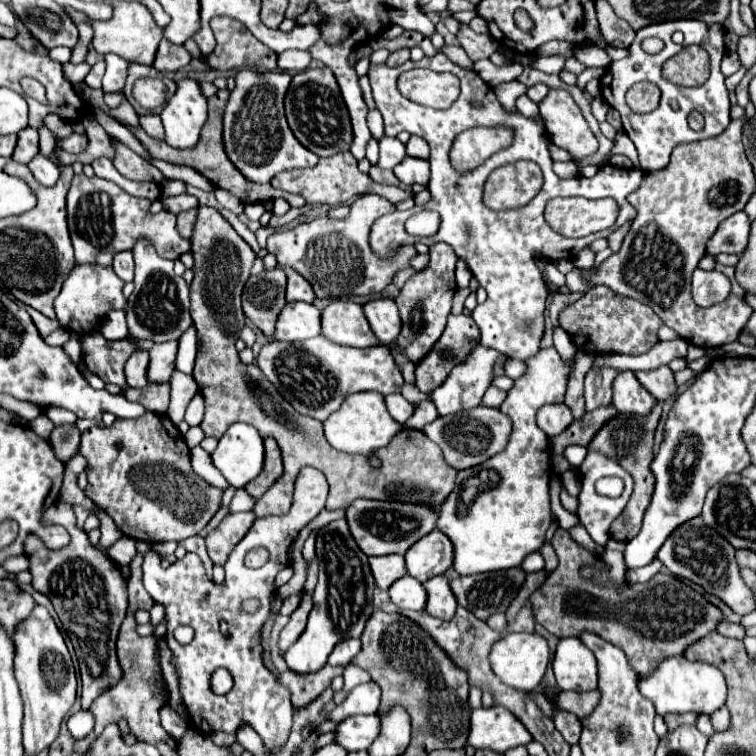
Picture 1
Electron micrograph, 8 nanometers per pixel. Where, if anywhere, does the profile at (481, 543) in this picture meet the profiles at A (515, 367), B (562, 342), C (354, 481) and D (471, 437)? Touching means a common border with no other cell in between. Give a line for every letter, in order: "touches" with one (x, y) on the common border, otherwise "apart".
A: touches (523, 372)
B: touches (560, 354)
C: touches (450, 491)
D: touches (499, 452)

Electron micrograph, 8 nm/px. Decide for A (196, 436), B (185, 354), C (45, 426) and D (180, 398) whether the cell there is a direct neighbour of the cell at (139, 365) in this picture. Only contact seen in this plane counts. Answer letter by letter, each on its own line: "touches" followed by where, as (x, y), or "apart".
A: apart
B: apart
C: apart
D: apart

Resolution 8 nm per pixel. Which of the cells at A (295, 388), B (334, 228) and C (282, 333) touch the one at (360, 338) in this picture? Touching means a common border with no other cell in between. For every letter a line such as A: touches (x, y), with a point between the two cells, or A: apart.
A: touches (346, 345)
B: touches (340, 297)
C: touches (319, 322)

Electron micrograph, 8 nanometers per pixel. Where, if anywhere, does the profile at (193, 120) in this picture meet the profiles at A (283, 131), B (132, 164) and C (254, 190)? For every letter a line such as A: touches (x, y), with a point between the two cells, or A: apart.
A: apart
B: apart
C: touches (199, 134)

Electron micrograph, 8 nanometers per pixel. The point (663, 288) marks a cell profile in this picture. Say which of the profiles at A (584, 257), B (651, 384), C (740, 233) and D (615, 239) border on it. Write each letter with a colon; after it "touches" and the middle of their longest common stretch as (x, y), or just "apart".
A: touches (586, 268)
B: apart
C: touches (719, 226)
D: touches (623, 238)

